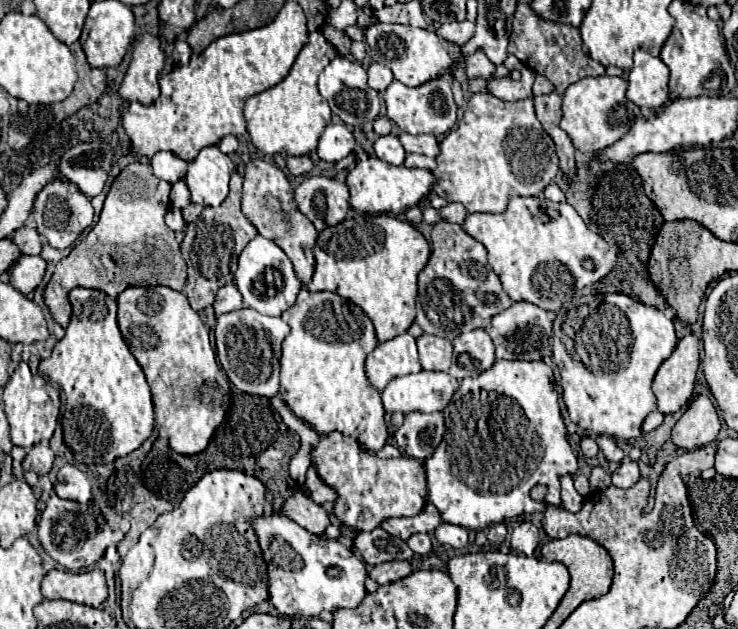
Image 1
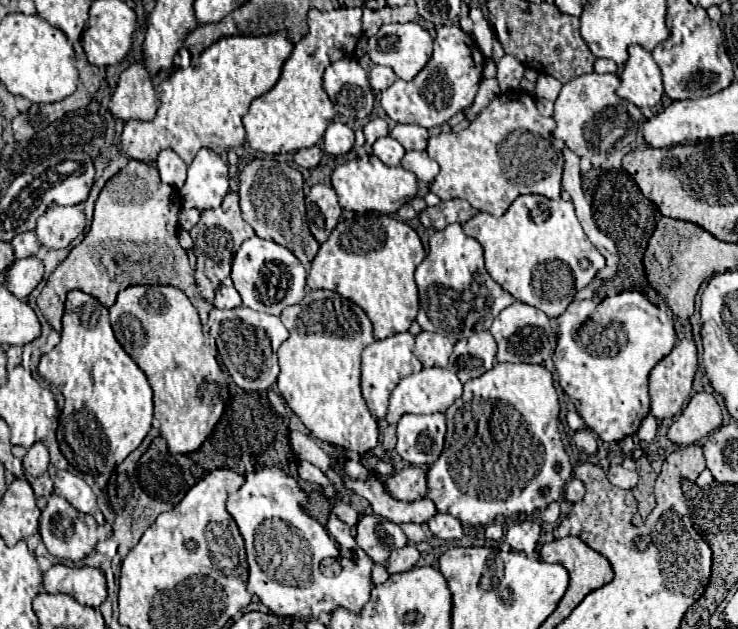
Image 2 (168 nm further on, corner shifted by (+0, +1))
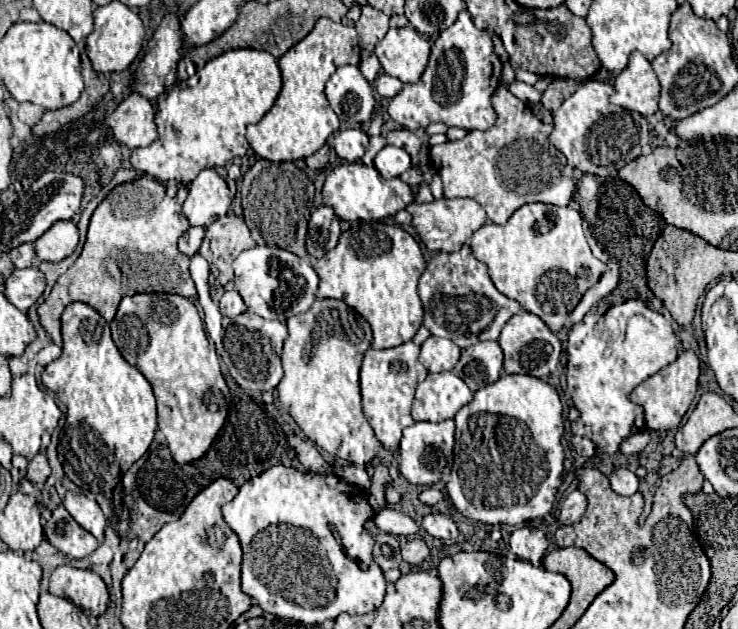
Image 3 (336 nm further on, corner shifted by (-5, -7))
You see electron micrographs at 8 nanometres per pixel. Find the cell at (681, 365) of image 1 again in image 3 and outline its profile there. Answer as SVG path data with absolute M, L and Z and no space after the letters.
M684 350L672 364L668 364L666 368L662 368L654 376L650 376L648 380L644 380L632 392L632 400L636 404L644 406L644 418L646 418L646 426L650 430L658 432L658 430L678 428L680 420L684 418L686 410L690 408L690 404L696 396L698 376L700 376L700 360L698 360L696 352L694 350Z

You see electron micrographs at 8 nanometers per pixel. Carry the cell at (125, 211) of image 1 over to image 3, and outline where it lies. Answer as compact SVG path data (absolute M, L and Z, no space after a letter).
M138 176L132 182L116 186L104 200L102 204L94 210L90 218L90 228L88 228L88 238L84 244L82 254L70 266L54 284L50 296L38 306L38 316L40 324L44 330L50 334L52 342L56 346L62 346L62 336L60 336L60 316L64 308L70 302L86 302L94 310L98 310L108 322L112 322L116 308L124 296L132 296L138 293L166 293L180 294L184 298L196 298L196 286L188 270L188 258L178 250L178 238L190 228L188 218L182 212L182 202L186 198L186 190L178 190L174 198L166 194L166 186L150 176Z

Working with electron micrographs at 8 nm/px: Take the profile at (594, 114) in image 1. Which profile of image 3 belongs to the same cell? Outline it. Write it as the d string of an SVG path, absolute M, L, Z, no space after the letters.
M600 80L584 82L564 104L554 112L554 130L550 134L552 146L556 146L572 168L600 178L614 178L618 170L642 154L648 142L646 132L634 122L632 112L622 106L610 104L610 94L614 86Z

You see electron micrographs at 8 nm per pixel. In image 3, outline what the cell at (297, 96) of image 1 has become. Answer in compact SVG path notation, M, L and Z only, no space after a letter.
M320 18L314 30L278 60L282 90L264 118L258 124L250 124L246 130L246 140L260 158L270 162L294 162L312 156L326 144L328 136L338 130L340 122L326 100L324 84L338 66L348 64L348 56L352 56L356 46L360 46L360 34L354 26Z

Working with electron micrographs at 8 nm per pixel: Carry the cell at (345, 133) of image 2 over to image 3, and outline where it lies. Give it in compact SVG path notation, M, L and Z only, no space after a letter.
M340 130L334 134L334 150L340 158L354 162L364 156L368 148L368 136L362 130Z

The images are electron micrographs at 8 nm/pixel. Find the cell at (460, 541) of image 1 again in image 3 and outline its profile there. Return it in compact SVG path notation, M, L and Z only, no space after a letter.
M426 514L422 526L430 536L440 538L444 542L450 542L450 540L456 542L456 538L460 534L454 520L450 516L442 516L442 514Z

